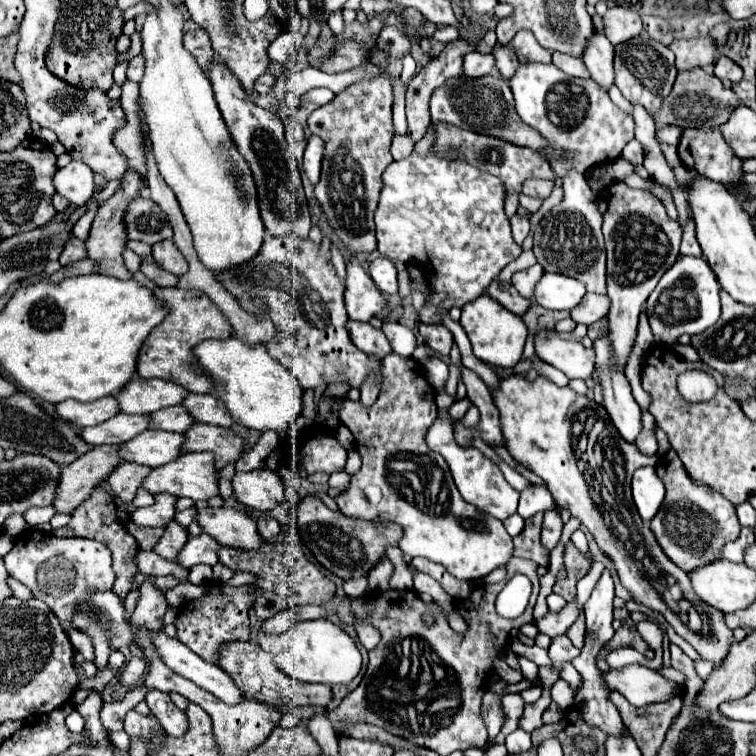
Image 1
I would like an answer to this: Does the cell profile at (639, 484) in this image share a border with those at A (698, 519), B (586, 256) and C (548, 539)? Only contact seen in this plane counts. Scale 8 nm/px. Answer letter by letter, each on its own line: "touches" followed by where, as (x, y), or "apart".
A: touches (664, 495)
B: apart
C: apart

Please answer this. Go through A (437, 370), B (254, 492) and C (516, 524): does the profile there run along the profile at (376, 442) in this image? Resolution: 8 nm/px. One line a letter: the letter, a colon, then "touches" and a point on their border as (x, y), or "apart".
A: touches (426, 379)
B: apart
C: touches (506, 530)

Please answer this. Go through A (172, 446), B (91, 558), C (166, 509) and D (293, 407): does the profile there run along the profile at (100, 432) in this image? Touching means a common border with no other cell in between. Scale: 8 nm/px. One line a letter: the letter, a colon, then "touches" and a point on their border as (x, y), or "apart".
A: touches (134, 437)
B: apart
C: apart
D: apart

